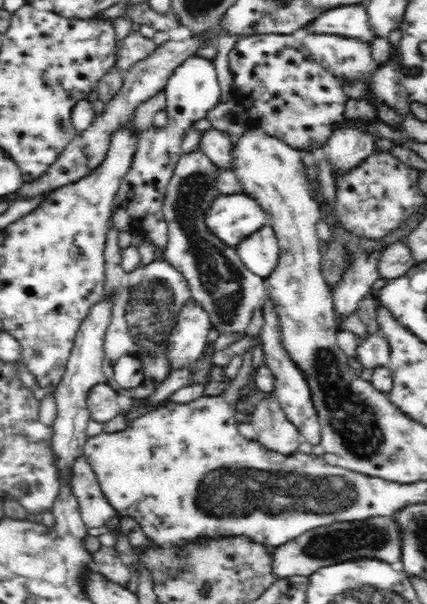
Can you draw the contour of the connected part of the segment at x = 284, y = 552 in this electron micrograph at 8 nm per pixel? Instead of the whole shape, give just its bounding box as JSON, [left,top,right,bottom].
[270,518,400,578]

